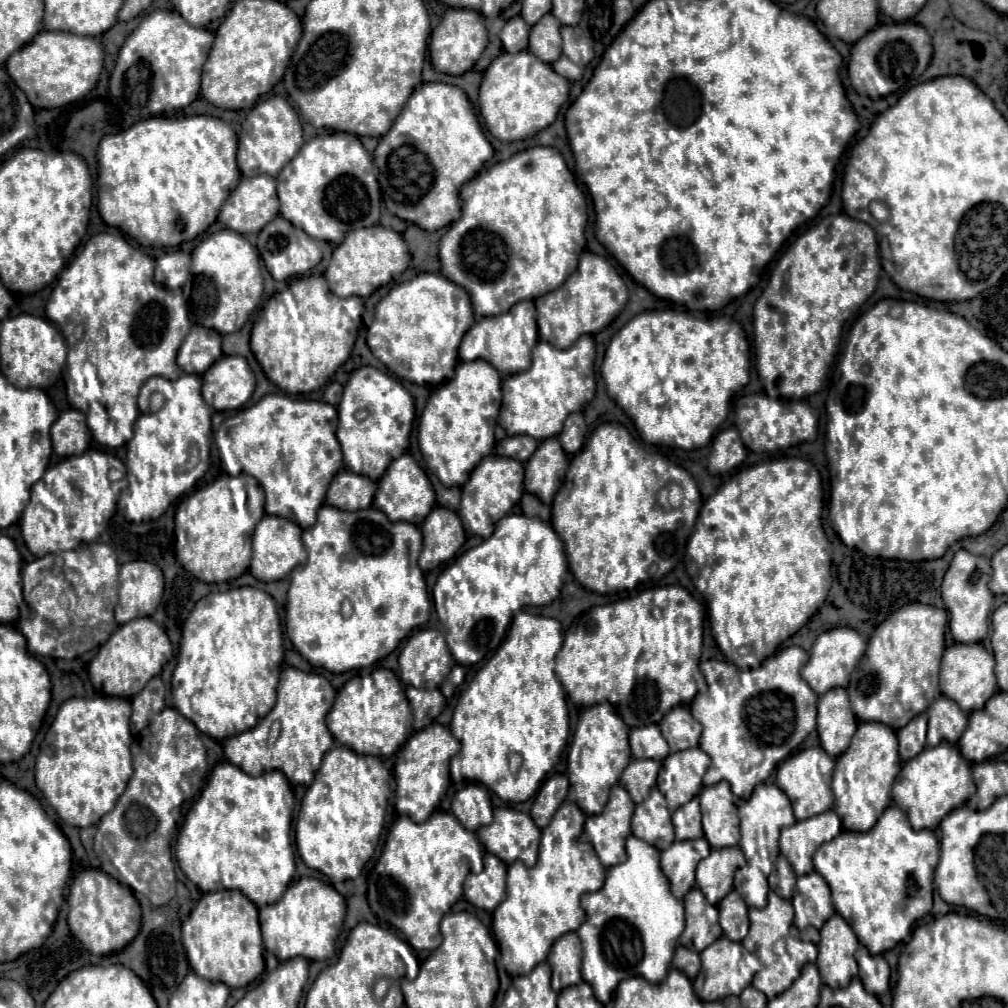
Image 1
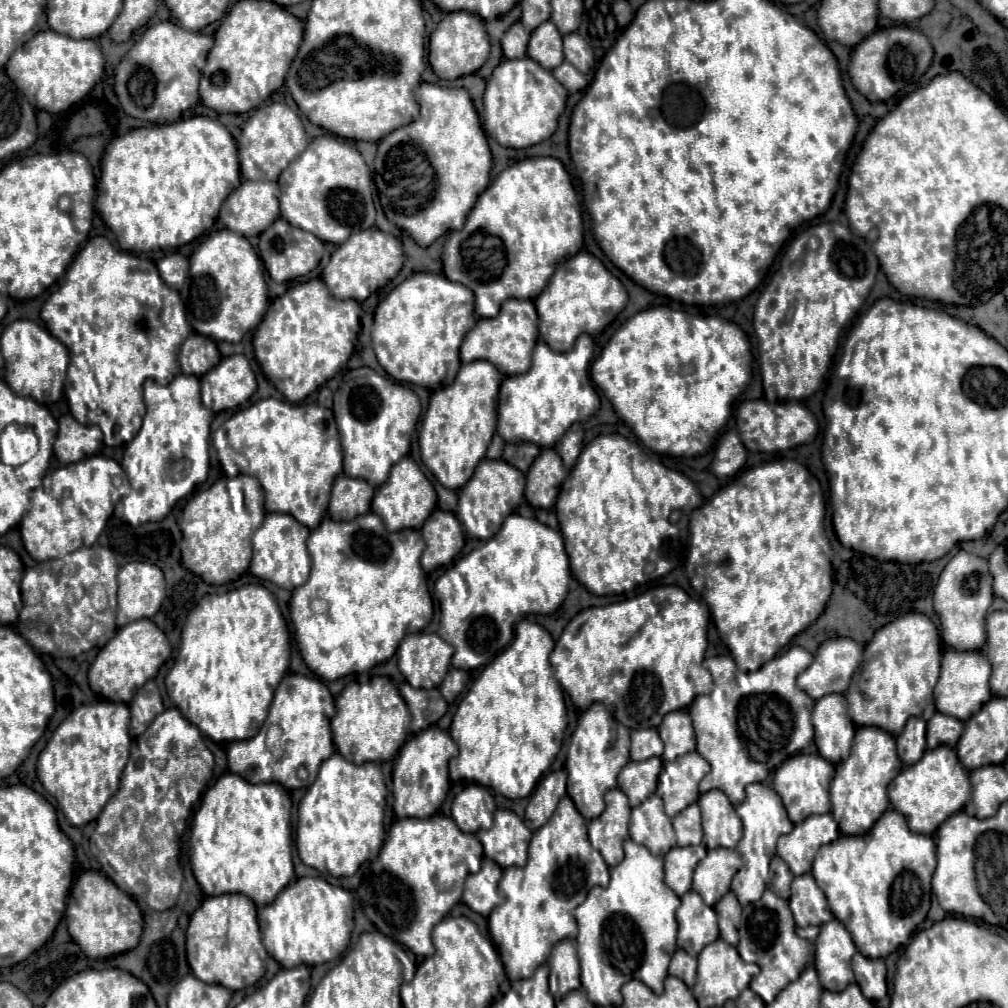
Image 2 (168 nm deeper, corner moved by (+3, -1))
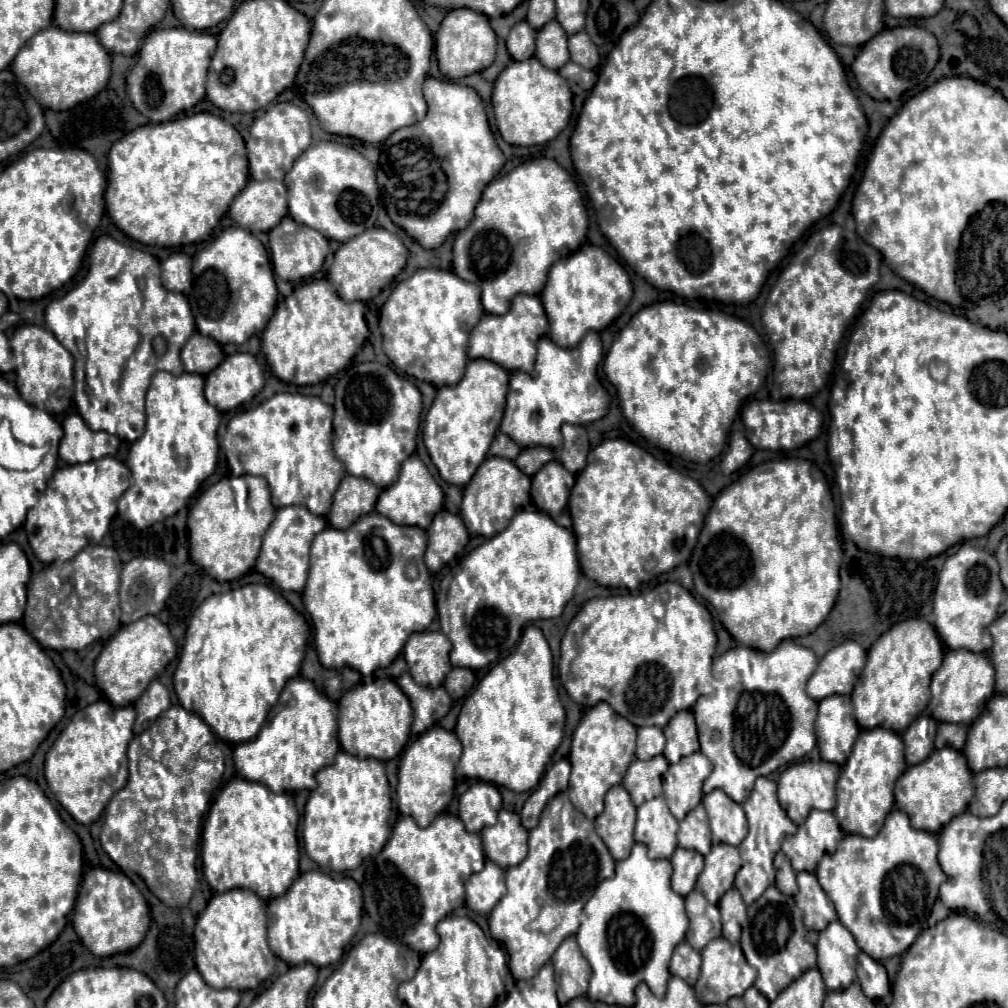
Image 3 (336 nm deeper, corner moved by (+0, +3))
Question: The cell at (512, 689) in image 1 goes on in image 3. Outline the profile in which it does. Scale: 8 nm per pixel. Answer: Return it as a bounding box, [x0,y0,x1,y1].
[455,626,565,792]

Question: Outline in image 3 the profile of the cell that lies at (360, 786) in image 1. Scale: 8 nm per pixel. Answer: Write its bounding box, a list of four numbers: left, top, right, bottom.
[303,752,391,872]

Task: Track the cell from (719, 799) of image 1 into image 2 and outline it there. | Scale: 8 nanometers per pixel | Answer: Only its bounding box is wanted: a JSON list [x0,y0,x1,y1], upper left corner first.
[698,790,742,848]

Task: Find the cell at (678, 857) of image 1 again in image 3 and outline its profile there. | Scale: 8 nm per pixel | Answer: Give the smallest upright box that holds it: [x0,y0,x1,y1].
[671,848,703,896]

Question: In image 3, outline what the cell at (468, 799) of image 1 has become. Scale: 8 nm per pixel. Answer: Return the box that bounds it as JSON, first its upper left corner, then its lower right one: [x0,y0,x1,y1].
[459,782,502,832]

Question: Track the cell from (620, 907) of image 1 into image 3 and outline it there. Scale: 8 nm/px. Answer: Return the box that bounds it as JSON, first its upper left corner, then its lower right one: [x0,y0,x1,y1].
[577,844,687,1006]

